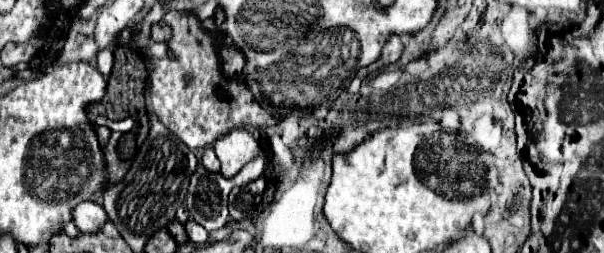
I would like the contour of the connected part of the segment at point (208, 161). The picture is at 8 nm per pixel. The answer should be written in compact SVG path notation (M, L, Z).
M205 148L203 154L201 154L201 164L211 170L211 172L219 172L219 160L215 156L215 152L211 148Z

